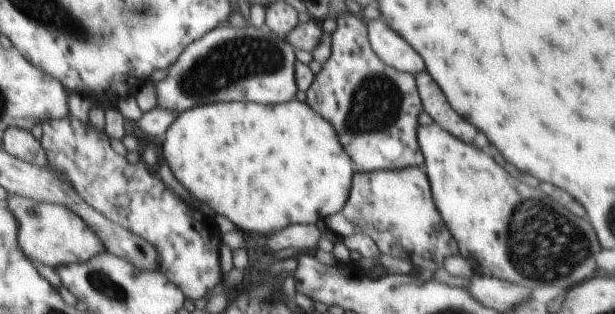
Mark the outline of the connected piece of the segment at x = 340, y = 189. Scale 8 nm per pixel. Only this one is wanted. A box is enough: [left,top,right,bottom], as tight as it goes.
[162,98,356,233]

